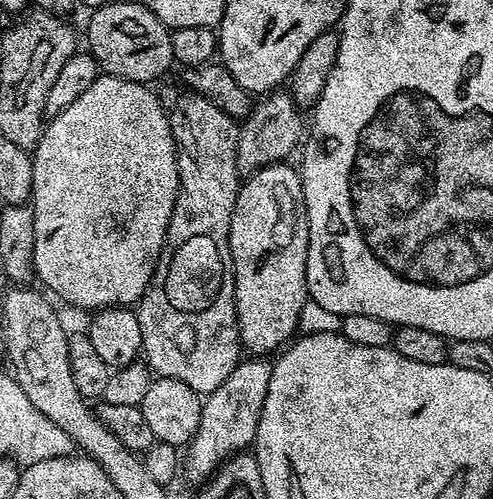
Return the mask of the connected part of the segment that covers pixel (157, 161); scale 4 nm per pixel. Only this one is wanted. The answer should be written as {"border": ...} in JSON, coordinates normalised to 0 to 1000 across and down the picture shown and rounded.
{"border":[[[199,150],[176,182],[136,220],[105,234],[93,246],[83,269],[83,283],[65,299],[67,317],[67,389],[63,415],[71,437],[71,509],[67,541],[73,559],[85,561],[112,591],[156,617],[203,621],[209,617],[243,617],[270,613],[284,603],[302,579],[306,557],[314,549],[318,521],[327,513],[327,495],[335,489],[339,453],[347,445],[347,421],[355,413],[355,397],[363,381],[363,341],[359,339],[359,289],[351,281],[351,263],[343,251],[343,224],[327,208],[327,194],[300,168],[266,164],[239,152]]]}

